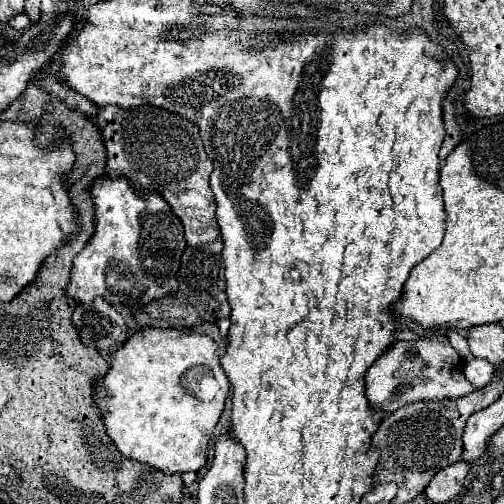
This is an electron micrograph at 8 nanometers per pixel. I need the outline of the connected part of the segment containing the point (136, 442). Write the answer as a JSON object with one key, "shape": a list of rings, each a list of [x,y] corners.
{"shape":[[[202,323],[184,331],[148,327],[134,333],[120,349],[116,349],[108,373],[94,385],[96,405],[102,413],[106,433],[112,437],[116,447],[128,459],[146,463],[166,475],[200,471],[206,465],[210,435],[220,419],[230,391],[228,377],[220,365],[224,351],[226,337],[220,335],[216,323]]]}

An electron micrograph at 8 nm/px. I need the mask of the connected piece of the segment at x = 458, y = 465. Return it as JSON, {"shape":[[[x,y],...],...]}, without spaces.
{"shape":[[[462,459],[456,461],[454,465],[448,465],[446,469],[438,471],[430,479],[430,483],[424,489],[424,495],[436,503],[450,501],[462,489],[462,483],[464,483],[464,477],[468,471],[470,471],[470,463],[462,461]]]}

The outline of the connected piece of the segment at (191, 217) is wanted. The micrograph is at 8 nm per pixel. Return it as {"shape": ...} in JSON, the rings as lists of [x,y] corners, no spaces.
{"shape":[[[44,71],[34,73],[32,77],[40,77],[42,89],[50,91],[52,95],[60,97],[68,107],[78,109],[96,121],[96,125],[102,129],[108,151],[106,173],[112,179],[126,175],[132,187],[148,189],[164,197],[164,201],[172,207],[174,215],[182,221],[188,245],[206,245],[220,237],[220,229],[214,217],[214,193],[210,189],[212,161],[202,147],[198,129],[190,121],[166,109],[150,105],[130,109],[108,105],[104,109],[98,109],[92,101],[86,101],[86,97],[78,97],[78,93],[70,93],[66,85],[58,85],[58,81]]]}

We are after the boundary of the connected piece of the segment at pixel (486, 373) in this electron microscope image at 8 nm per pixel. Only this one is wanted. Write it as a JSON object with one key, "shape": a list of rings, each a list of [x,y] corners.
{"shape":[[[472,359],[464,367],[466,379],[470,383],[474,383],[478,389],[482,389],[488,381],[492,381],[494,373],[496,373],[496,367],[490,365],[490,361],[486,361],[486,359]]]}

